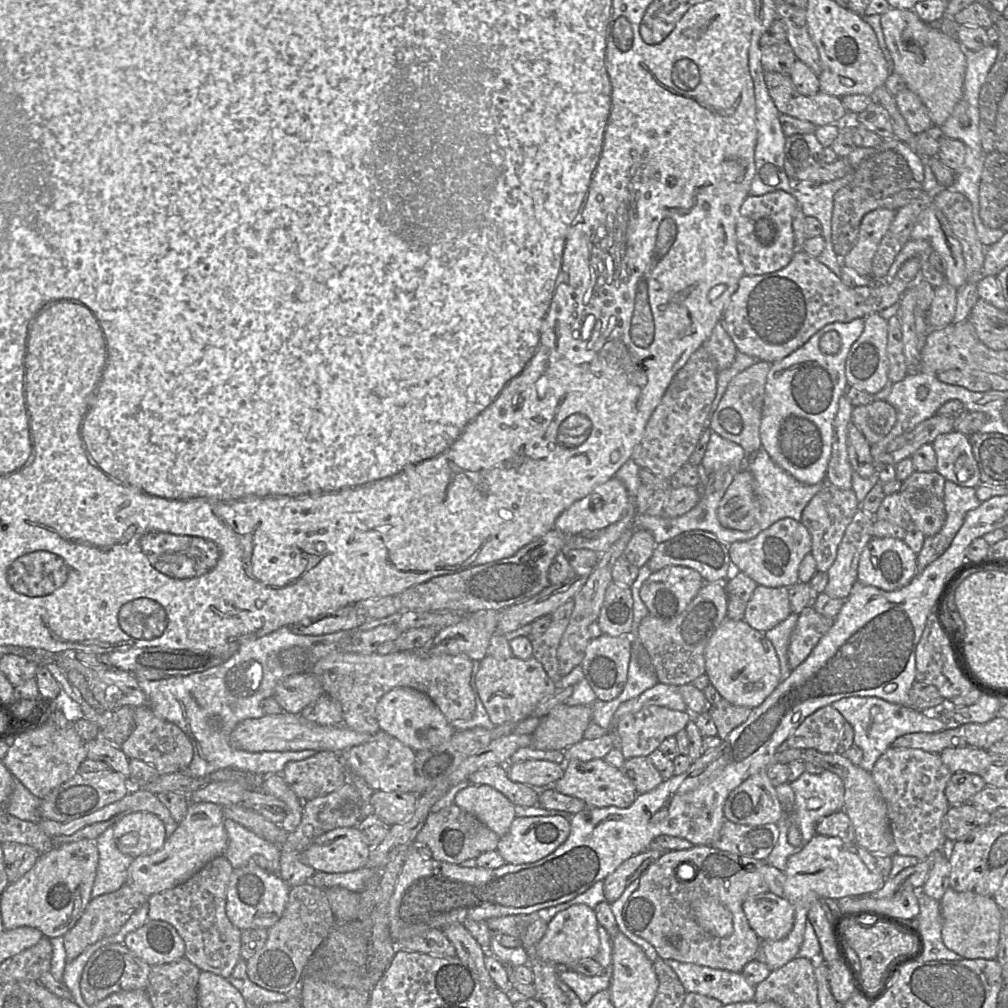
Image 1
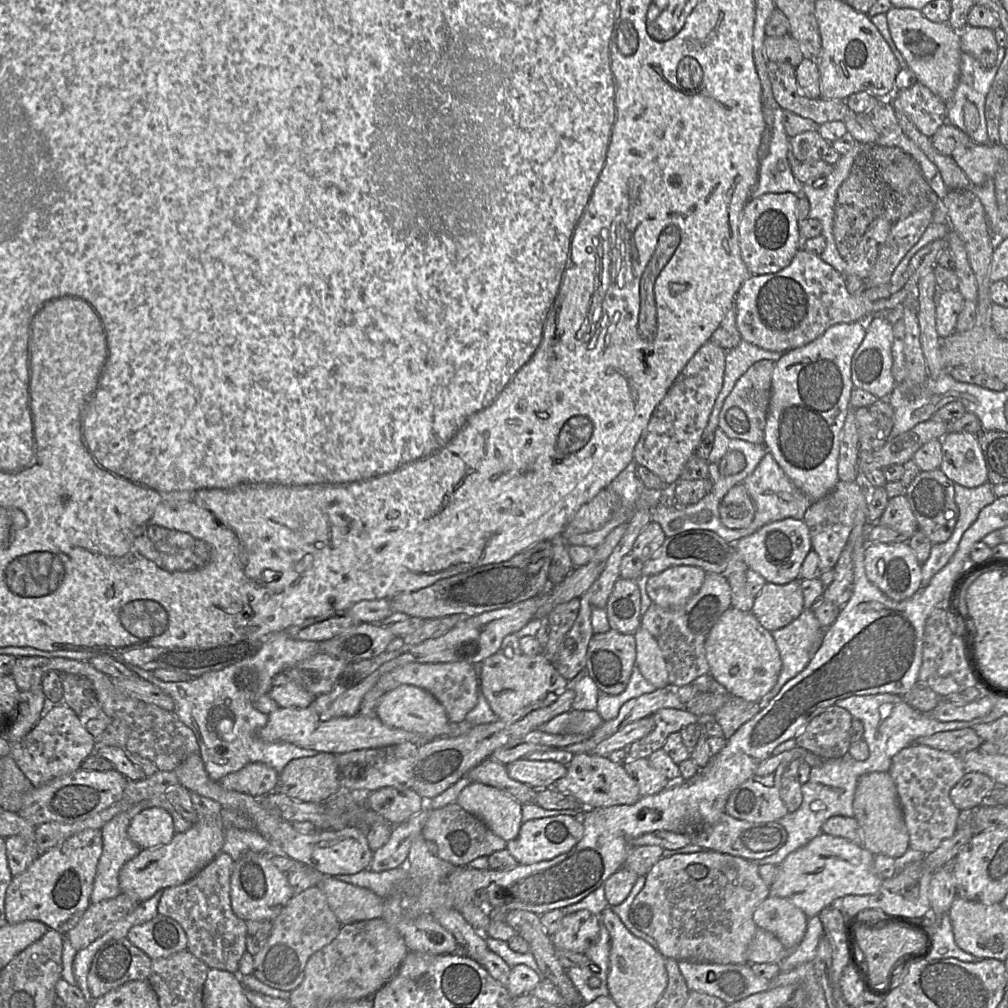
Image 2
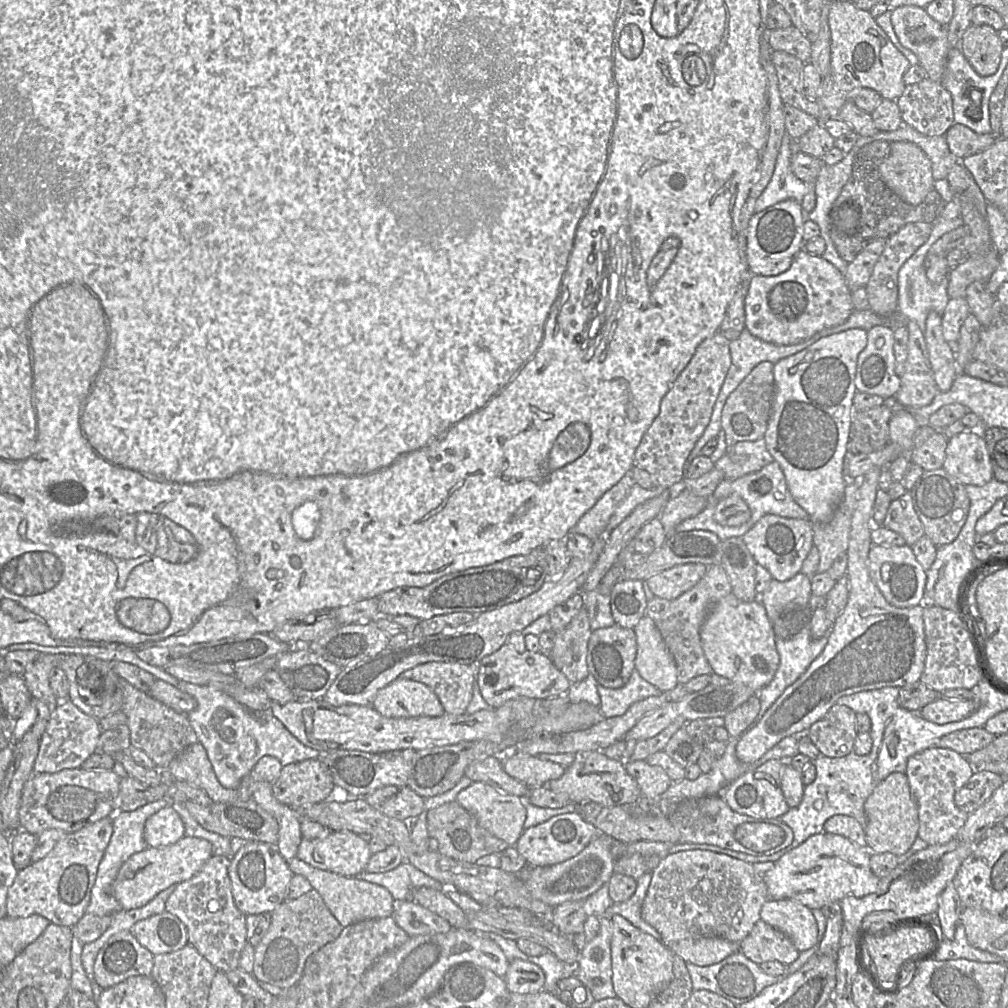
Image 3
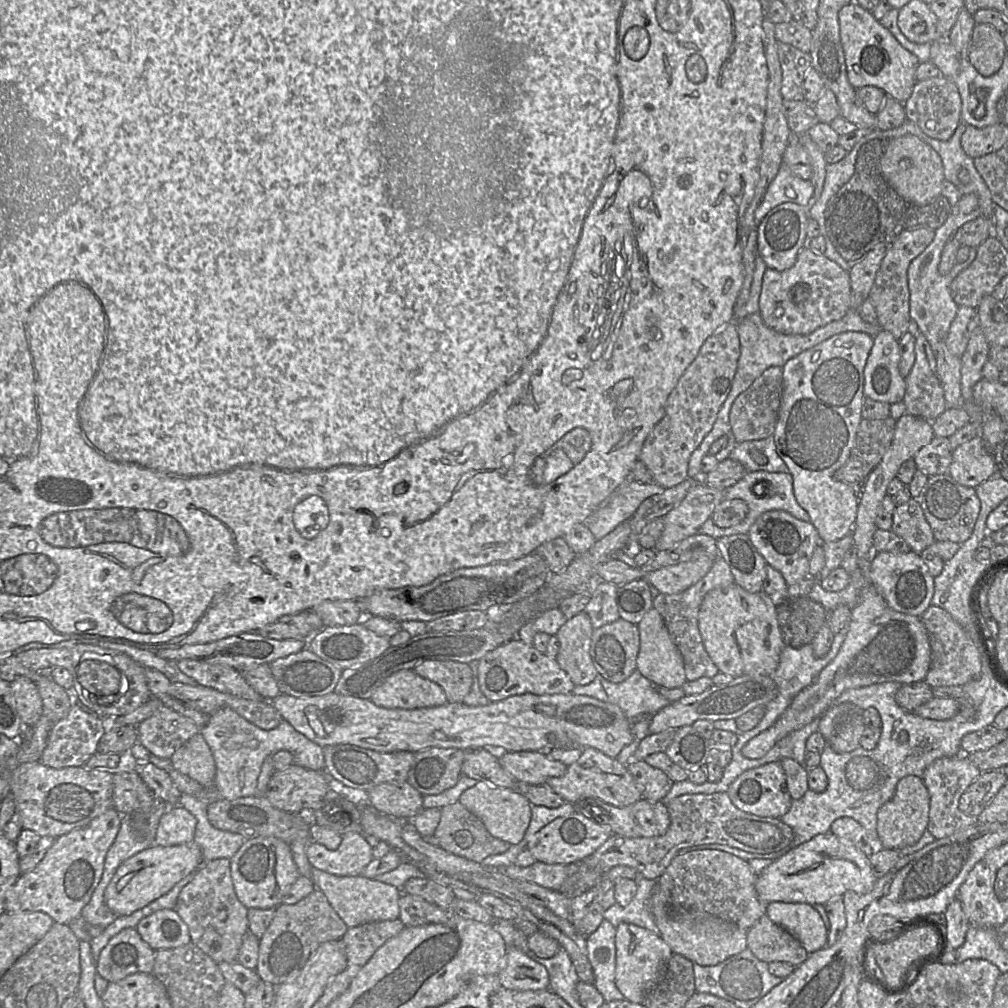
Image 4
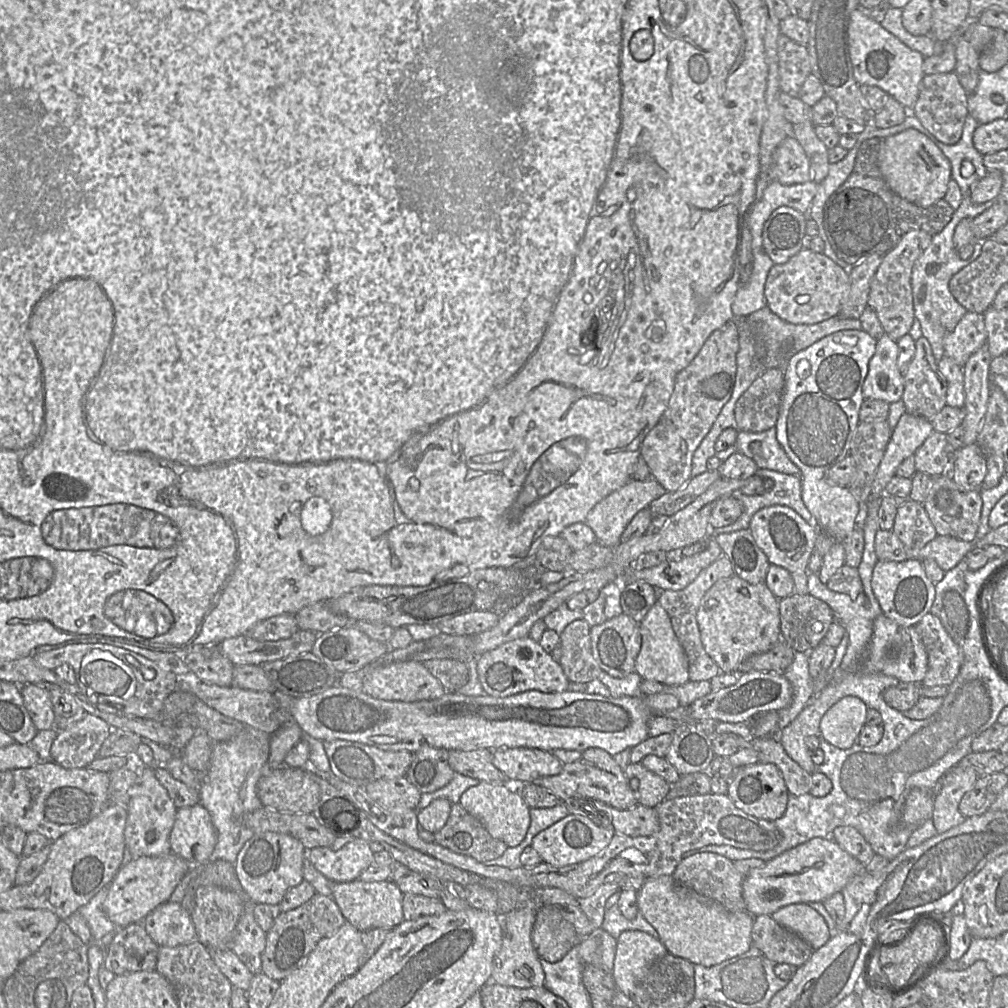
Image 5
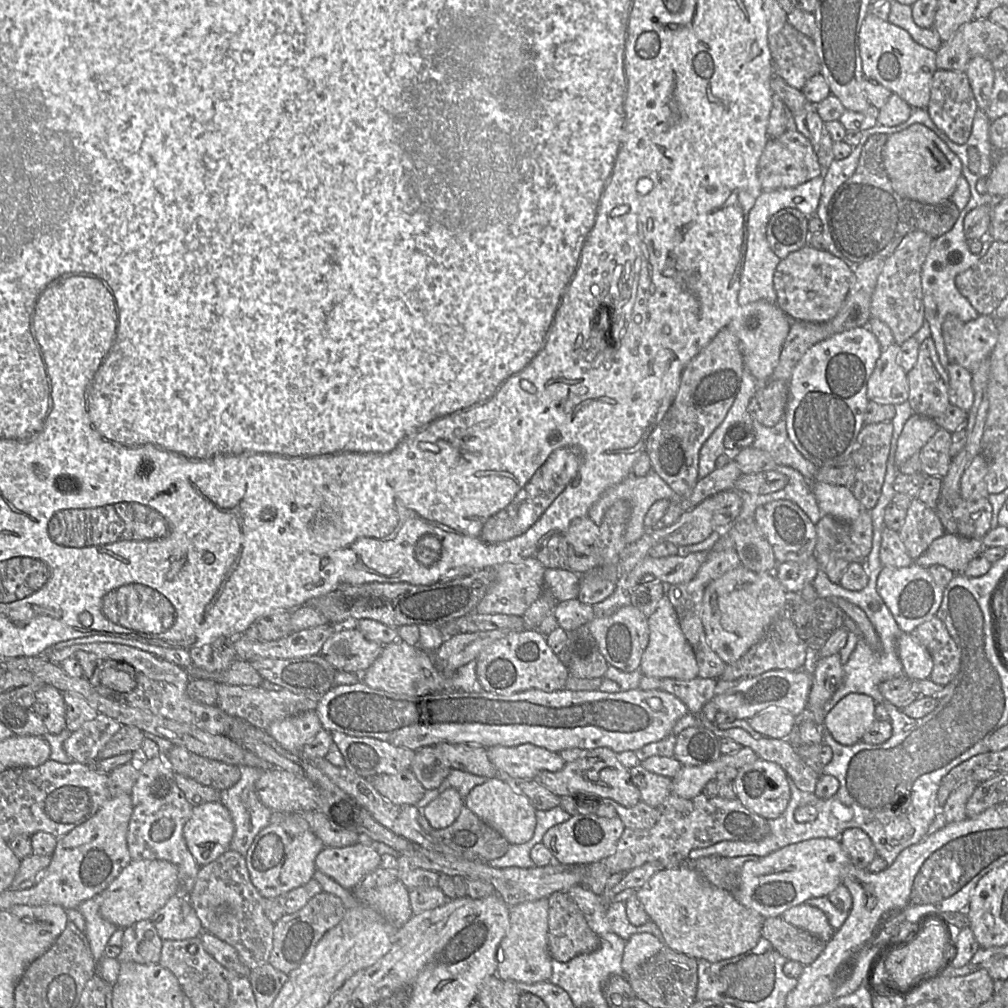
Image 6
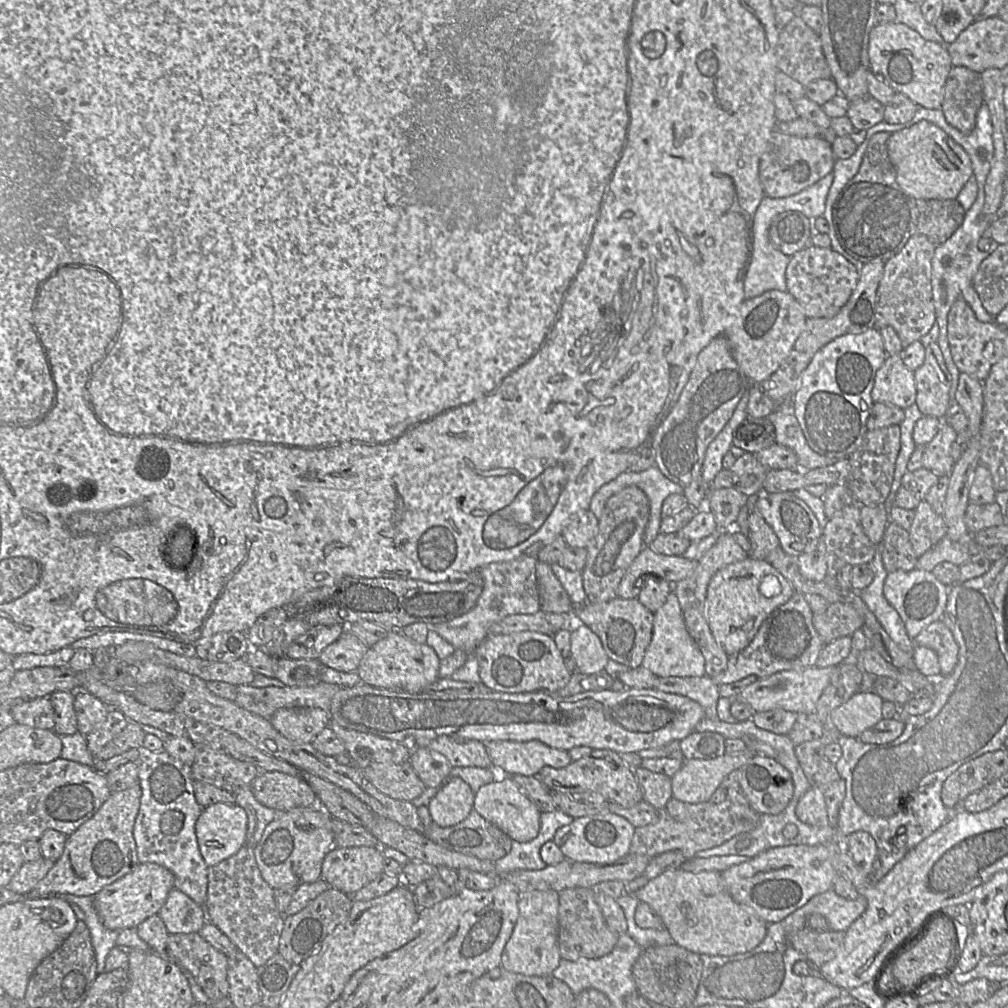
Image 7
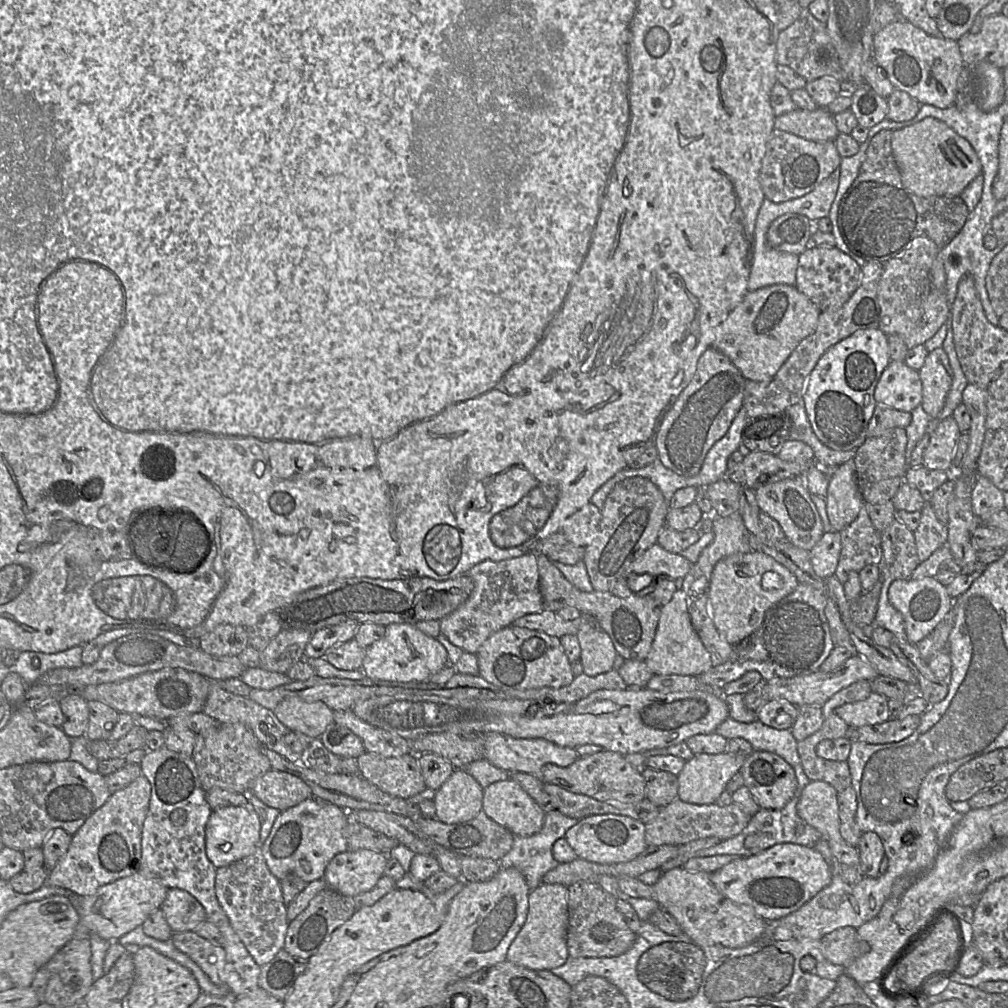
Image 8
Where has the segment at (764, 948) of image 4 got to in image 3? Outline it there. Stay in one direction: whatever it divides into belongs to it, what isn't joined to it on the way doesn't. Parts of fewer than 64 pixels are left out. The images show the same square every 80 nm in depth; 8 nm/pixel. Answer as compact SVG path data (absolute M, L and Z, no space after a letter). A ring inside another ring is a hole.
M759 920L740 943L740 951L759 965L768 961L789 965L800 954L787 935L763 920Z

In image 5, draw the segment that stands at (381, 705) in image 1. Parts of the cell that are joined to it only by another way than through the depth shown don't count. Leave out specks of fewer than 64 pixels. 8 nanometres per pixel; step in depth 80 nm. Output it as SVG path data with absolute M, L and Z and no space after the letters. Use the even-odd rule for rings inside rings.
M417 661L371 669L364 678L362 691L377 699L401 702L433 700L445 694L441 682Z

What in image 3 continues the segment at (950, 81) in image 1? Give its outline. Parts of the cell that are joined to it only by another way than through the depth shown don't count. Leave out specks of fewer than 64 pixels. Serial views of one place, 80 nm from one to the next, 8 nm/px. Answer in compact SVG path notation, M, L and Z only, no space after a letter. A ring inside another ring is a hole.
M913 5L892 9L891 23L900 43L915 54L918 64L927 72L928 79L941 82L951 48L947 27L931 18L925 8Z

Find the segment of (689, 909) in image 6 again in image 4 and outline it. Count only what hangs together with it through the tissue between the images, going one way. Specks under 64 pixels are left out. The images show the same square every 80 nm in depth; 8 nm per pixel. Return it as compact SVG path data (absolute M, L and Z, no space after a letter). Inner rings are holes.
M657 883L648 900L648 908L659 930L659 936L674 954L680 954L692 963L713 966L747 949L747 931L730 922L696 911L686 913L683 918L674 916L665 893Z

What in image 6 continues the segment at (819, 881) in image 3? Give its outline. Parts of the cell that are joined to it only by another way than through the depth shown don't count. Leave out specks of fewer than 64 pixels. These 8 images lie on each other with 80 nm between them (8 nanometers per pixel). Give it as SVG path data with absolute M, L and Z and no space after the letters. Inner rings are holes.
M814 838L785 846L764 857L746 862L739 874L736 899L746 908L755 911L762 918L781 917L782 913L808 899L828 896L843 882L843 870L850 858L838 839Z

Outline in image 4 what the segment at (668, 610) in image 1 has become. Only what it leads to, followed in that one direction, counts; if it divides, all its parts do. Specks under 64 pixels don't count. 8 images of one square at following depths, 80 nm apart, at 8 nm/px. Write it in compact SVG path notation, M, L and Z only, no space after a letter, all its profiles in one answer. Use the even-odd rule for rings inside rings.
M715 559L696 560L665 566L647 574L643 579L661 594L677 594L697 583L710 570Z

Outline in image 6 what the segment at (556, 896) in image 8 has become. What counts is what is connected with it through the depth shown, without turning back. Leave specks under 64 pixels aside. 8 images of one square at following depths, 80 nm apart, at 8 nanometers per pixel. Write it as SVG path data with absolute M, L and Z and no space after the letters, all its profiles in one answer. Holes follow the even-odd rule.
M548 899L520 903L510 908L509 927L497 952L496 975L502 980L526 984L547 981L552 973L548 951Z

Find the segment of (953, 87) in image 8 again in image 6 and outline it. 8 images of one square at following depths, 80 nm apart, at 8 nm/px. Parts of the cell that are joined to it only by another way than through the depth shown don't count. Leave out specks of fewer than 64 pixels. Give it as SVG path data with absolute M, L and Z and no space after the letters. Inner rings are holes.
M868 13L861 25L859 50L865 78L880 83L912 108L927 108L932 77L938 70L936 52L915 42L906 30L872 13Z

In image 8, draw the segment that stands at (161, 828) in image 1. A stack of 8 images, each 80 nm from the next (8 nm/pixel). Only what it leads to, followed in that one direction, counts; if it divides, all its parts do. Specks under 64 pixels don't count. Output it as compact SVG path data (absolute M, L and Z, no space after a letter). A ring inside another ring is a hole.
M248 805L226 806L212 810L205 829L208 859L216 868L220 868L253 854L260 847L260 828L258 814Z

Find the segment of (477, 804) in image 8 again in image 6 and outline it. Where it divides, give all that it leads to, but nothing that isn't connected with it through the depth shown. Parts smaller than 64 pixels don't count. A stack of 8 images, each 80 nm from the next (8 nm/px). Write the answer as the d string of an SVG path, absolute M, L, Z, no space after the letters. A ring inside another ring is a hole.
M449 788L433 799L422 811L434 829L443 829L457 819L463 806L464 800L459 792Z

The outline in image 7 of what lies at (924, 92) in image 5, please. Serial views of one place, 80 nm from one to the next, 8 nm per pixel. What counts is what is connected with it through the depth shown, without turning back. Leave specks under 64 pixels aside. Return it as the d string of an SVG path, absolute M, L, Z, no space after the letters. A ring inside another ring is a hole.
M953 66L945 82L940 108L946 121L963 134L969 134L983 103L980 73L964 66Z

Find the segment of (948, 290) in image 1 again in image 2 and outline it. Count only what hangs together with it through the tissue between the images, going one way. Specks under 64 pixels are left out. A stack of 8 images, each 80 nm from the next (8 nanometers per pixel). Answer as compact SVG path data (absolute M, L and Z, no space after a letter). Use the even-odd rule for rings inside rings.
M940 291L936 304L936 330L944 339L956 329L959 313L963 308L965 299L960 291Z

